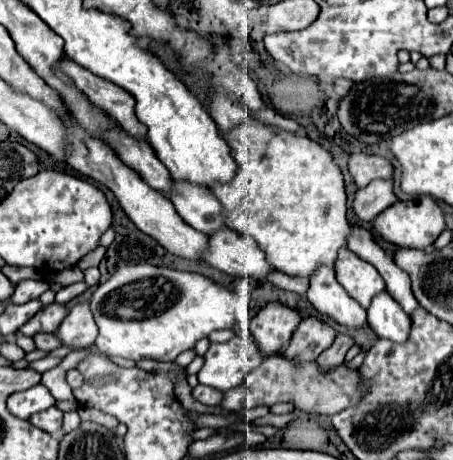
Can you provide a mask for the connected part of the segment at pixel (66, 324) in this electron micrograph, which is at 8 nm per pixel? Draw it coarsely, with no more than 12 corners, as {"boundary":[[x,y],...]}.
{"boundary":[[88,302],[76,304],[54,334],[72,350],[94,344]]}

